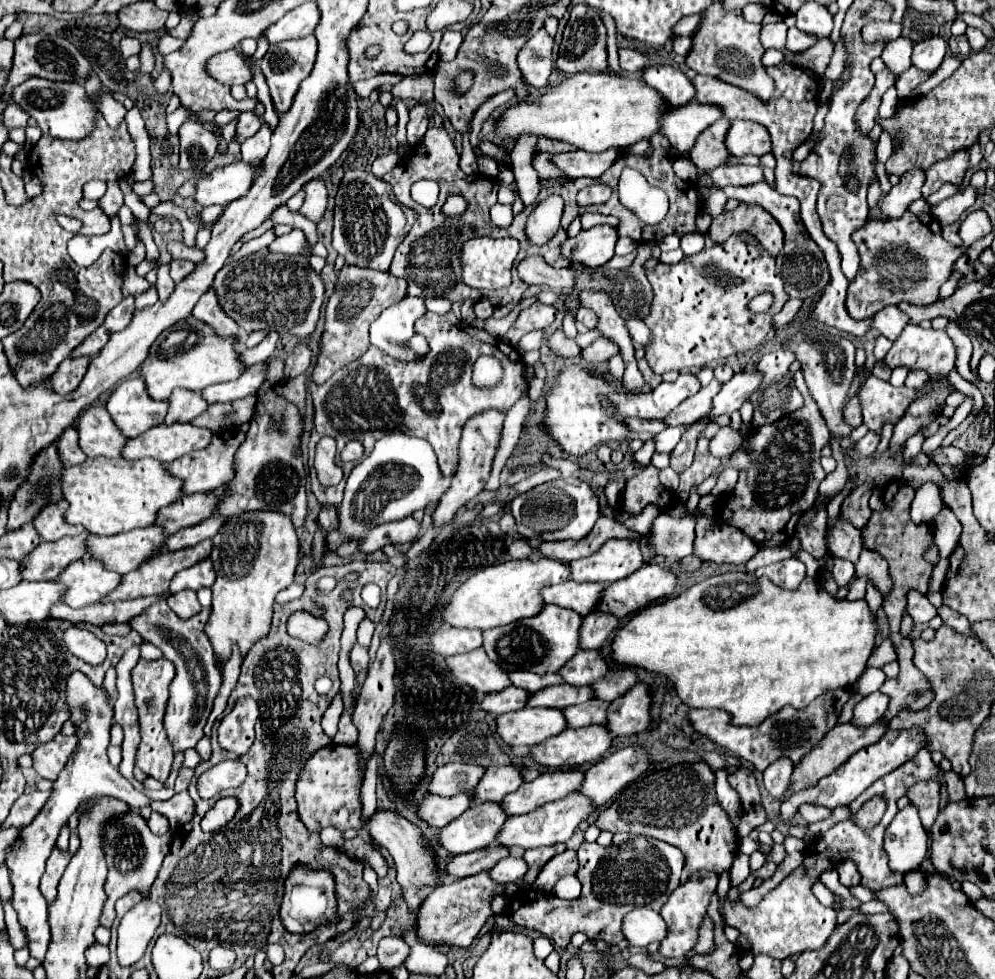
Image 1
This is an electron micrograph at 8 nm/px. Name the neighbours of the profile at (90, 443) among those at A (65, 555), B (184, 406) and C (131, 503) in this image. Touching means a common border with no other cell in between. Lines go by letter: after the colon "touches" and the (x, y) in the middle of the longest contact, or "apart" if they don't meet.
A: apart
B: apart
C: touches (103, 456)

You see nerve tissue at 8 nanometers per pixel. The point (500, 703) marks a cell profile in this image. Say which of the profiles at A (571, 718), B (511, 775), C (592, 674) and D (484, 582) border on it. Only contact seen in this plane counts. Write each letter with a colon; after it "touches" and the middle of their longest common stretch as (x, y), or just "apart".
A: apart
B: apart
C: apart
D: apart

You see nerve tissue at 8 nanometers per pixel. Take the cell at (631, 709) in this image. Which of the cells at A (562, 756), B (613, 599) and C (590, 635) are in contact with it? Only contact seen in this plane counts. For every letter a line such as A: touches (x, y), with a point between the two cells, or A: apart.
A: touches (608, 731)
B: apart
C: apart

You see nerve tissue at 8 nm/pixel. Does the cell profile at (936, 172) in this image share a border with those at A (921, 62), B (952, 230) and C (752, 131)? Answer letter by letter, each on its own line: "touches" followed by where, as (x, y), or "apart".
A: apart
B: apart
C: apart

